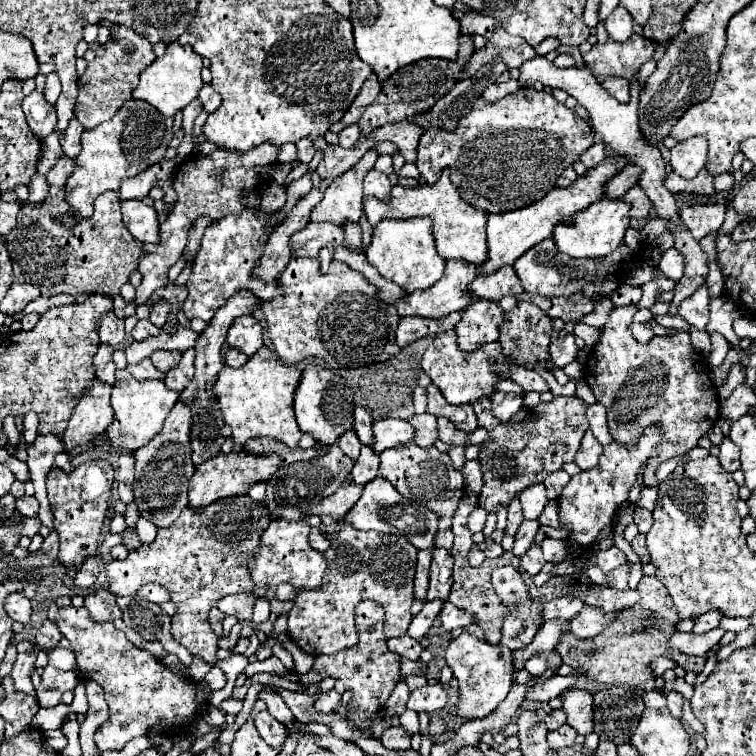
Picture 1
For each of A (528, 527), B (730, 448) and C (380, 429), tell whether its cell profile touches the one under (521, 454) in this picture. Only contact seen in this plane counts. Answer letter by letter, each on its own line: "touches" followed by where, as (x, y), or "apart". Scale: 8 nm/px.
A: apart
B: apart
C: apart

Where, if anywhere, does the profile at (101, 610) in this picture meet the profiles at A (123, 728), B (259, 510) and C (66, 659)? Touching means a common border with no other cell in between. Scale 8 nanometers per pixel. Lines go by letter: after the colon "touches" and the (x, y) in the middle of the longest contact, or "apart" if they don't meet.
A: touches (93, 618)
B: touches (112, 593)
C: apart

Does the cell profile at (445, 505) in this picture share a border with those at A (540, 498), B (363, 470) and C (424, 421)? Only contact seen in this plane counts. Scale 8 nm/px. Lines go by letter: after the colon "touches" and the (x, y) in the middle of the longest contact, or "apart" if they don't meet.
A: apart
B: touches (379, 464)
C: touches (423, 447)

